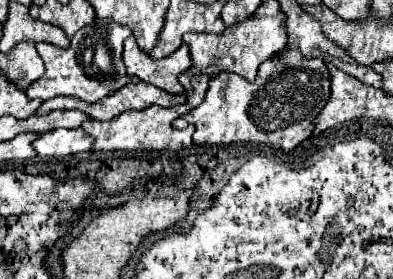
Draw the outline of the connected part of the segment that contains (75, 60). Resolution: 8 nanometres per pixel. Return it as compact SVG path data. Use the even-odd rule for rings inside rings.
M93 21L93 25L85 25L79 29L75 37L71 37L71 45L67 49L59 49L51 43L37 43L37 53L45 63L45 75L31 83L27 89L29 99L53 99L57 95L73 95L83 101L95 103L123 85L137 81L127 77L123 65L123 41L131 35L131 29L123 25L115 25L115 21Z

